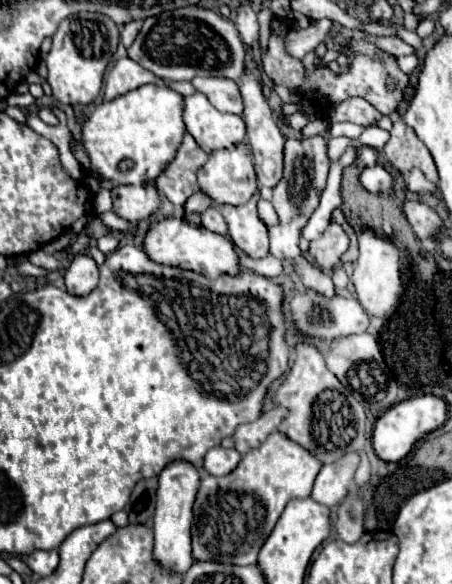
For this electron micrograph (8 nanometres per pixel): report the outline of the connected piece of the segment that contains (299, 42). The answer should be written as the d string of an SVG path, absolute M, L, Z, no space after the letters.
M324 18L318 20L316 24L310 24L306 30L292 30L286 36L286 50L296 58L304 58L310 50L324 42L324 38L330 34L330 28L332 20Z

